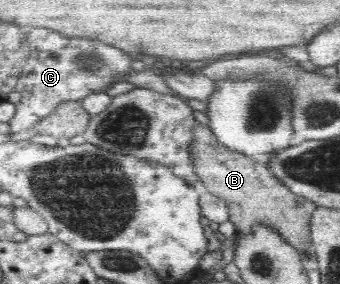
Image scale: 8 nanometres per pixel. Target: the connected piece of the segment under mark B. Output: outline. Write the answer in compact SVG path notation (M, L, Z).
M196 122L193 135L190 153L201 189L222 199L232 212L246 212L244 218L230 220L237 231L250 234L254 225L266 225L278 231L301 255L314 255L310 221L317 207L315 202L294 194L264 164L220 144L207 125Z

